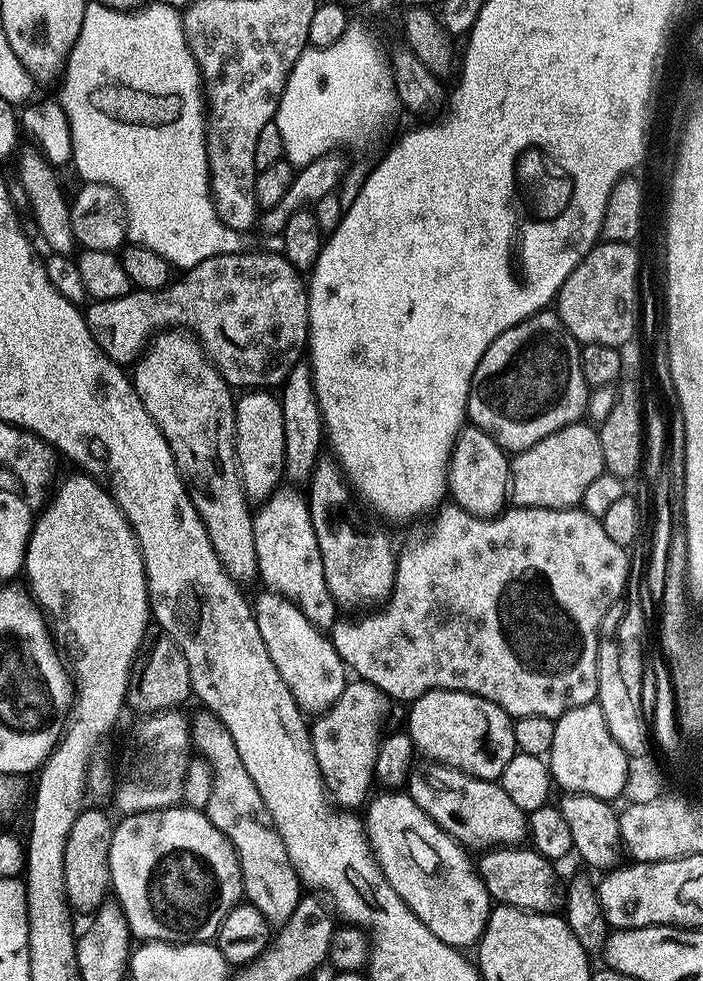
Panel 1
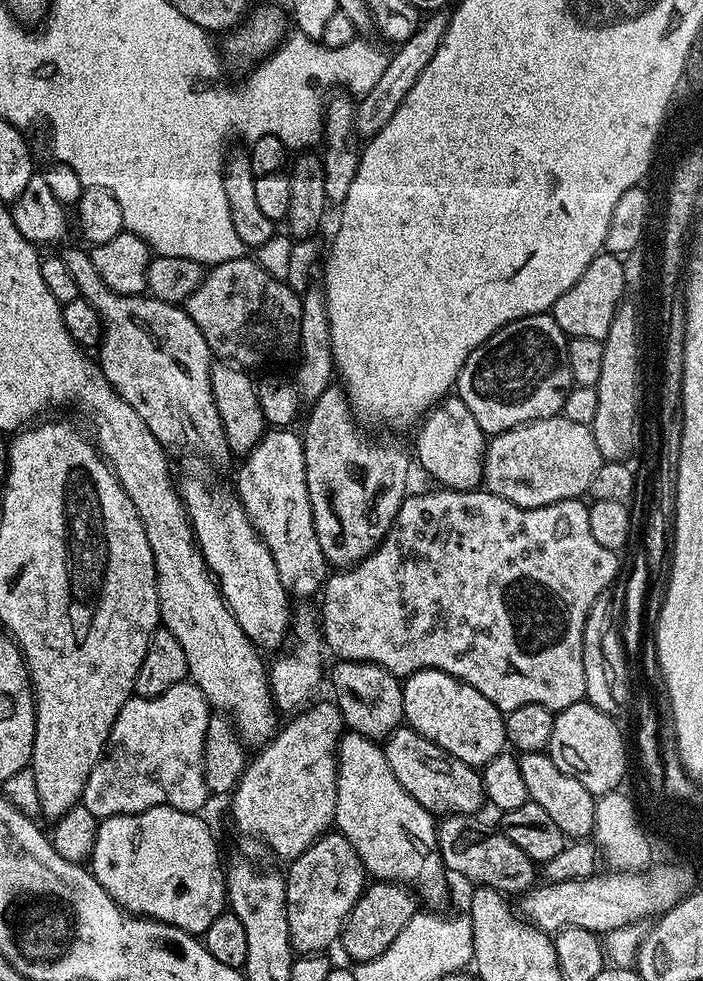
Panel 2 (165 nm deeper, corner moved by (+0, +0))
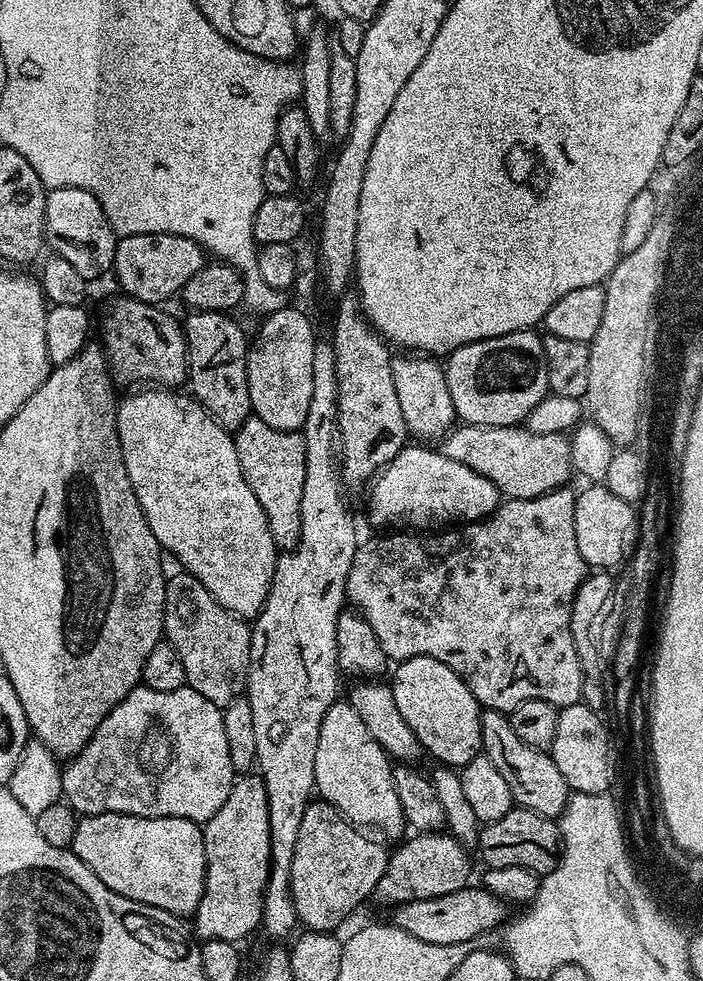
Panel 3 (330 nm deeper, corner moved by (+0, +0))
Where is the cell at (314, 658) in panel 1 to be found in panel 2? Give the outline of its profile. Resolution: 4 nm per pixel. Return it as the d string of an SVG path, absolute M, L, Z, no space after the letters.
M188 480L179 485L179 490L192 523L196 545L216 577L220 593L238 626L242 626L257 648L279 649L289 639L294 608L288 605L290 594L282 586L282 578L278 578L278 566L274 566L266 542L257 534L252 519L245 514L239 496L231 487L219 488L204 480Z

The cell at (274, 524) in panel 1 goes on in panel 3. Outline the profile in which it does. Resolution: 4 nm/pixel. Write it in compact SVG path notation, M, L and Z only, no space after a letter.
M250 418L235 432L234 439L242 474L266 514L277 549L295 548L302 530L302 488L306 482L306 446L303 435L299 431L274 430L266 426L265 422Z

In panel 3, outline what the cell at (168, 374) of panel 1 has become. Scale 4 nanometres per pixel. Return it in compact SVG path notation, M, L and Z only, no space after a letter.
M119 298L104 316L102 347L110 375L117 385L136 384L145 380L148 386L172 390L188 378L188 351L181 321L175 320L163 307L141 300Z

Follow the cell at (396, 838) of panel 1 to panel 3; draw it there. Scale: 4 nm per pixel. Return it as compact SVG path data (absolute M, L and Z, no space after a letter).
M337 702L330 706L330 710L326 710L326 718L322 720L322 730L318 734L318 751L314 753L315 791L323 803L334 805L352 824L365 829L377 828L388 836L403 837L406 832L406 819L395 786L393 767L388 753L382 750L382 746L378 746L378 742L374 742L374 734L366 730L366 722L358 718L358 710L354 710L352 704Z

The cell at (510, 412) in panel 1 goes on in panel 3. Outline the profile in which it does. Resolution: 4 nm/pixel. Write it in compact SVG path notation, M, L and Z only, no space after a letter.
M536 330L475 340L454 349L446 357L444 377L450 386L456 415L466 424L491 428L523 425L530 410L549 395L544 341Z

